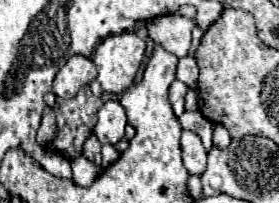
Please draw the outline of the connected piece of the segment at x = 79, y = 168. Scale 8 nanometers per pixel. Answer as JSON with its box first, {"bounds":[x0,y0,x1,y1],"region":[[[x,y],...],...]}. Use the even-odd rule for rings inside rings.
{"bounds":[70,156,102,186],"region":[[[78,156],[78,158],[70,160],[70,164],[72,164],[72,180],[78,186],[90,186],[94,182],[94,178],[98,176],[98,172],[102,170],[102,166],[90,162],[84,156]]]}

